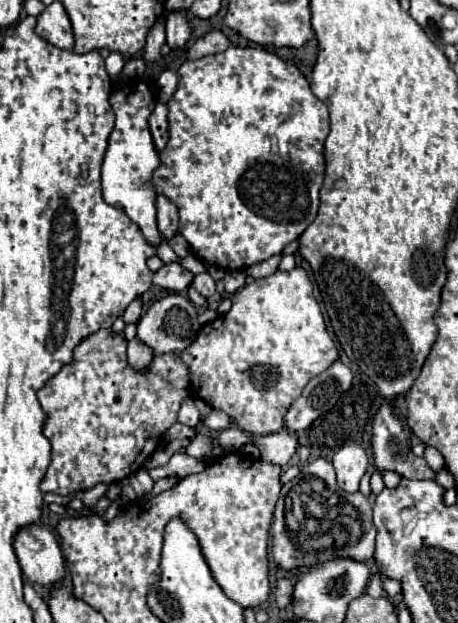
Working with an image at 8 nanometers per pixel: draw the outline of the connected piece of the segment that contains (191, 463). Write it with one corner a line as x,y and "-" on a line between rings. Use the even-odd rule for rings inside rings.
176,452
172,456
172,460
168,462
168,466
162,466
162,468
154,468
150,470
150,478
154,482
166,478
166,476
190,476
190,474
198,474
206,468
206,462
202,458
192,458
192,456
186,456
186,454
180,454

